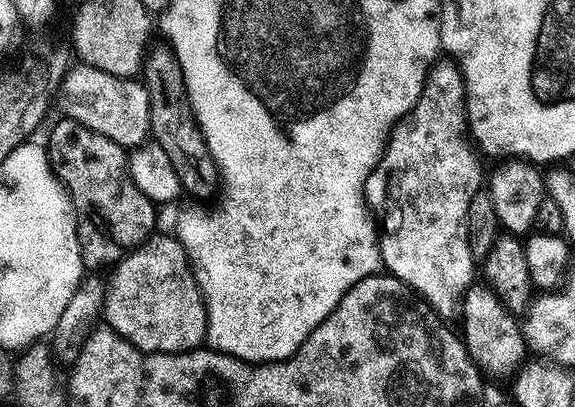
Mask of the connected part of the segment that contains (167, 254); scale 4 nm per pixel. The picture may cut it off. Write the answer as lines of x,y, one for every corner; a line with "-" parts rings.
152,233
146,242
128,252
110,271
111,279
106,279
103,296
102,317
106,325
118,332
129,344
147,354
184,354
186,350
198,350
207,337
207,309
203,294
195,283
195,274
187,261
187,253
178,237
170,233

